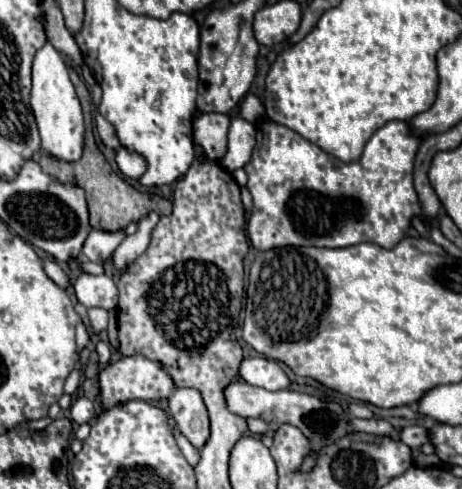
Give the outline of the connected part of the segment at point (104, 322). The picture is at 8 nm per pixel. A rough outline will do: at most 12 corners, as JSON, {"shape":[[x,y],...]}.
{"shape":[[89,309],[89,321],[94,334],[106,330],[108,312]]}

